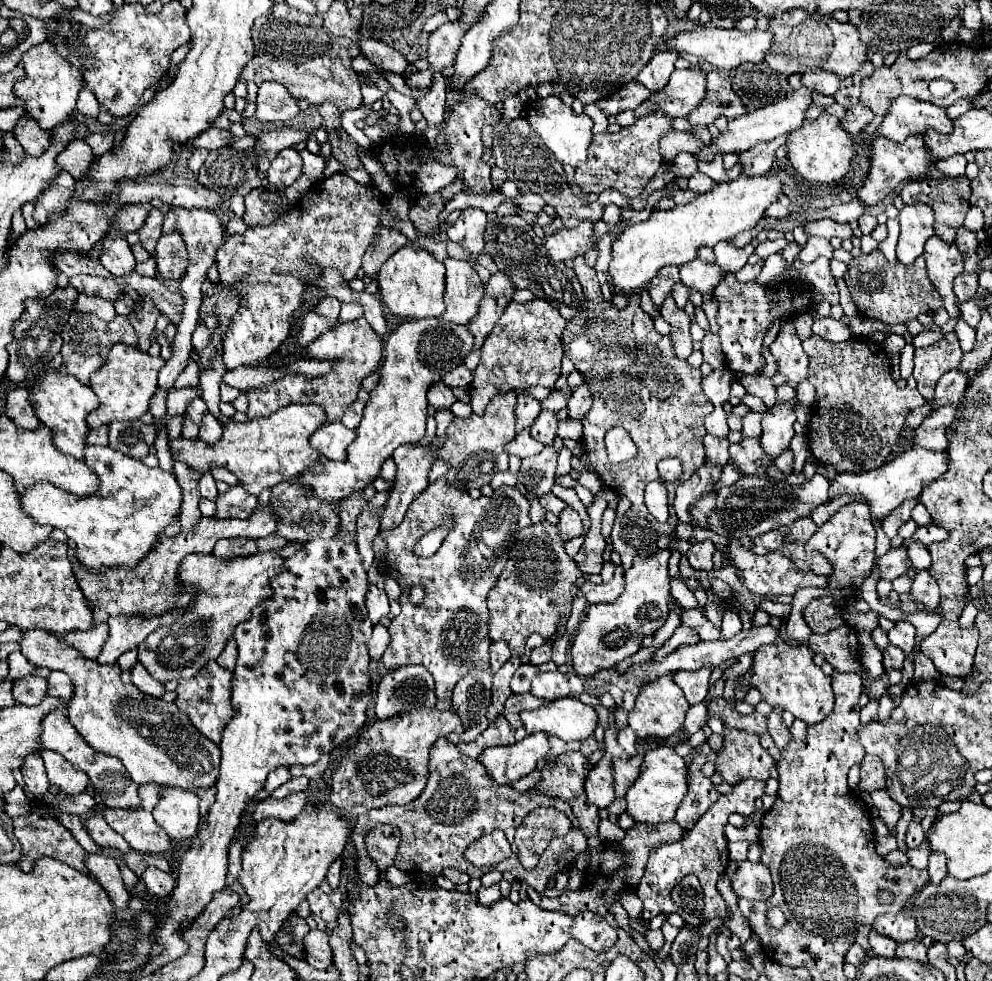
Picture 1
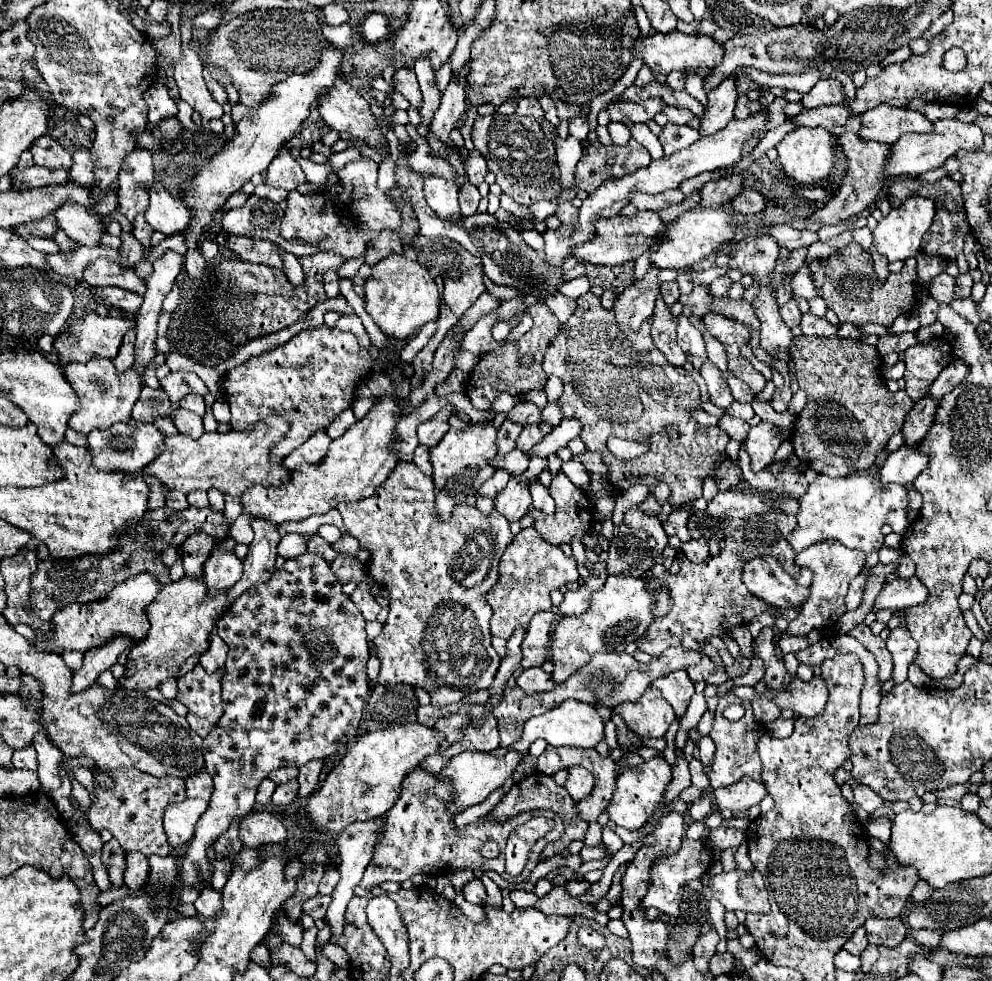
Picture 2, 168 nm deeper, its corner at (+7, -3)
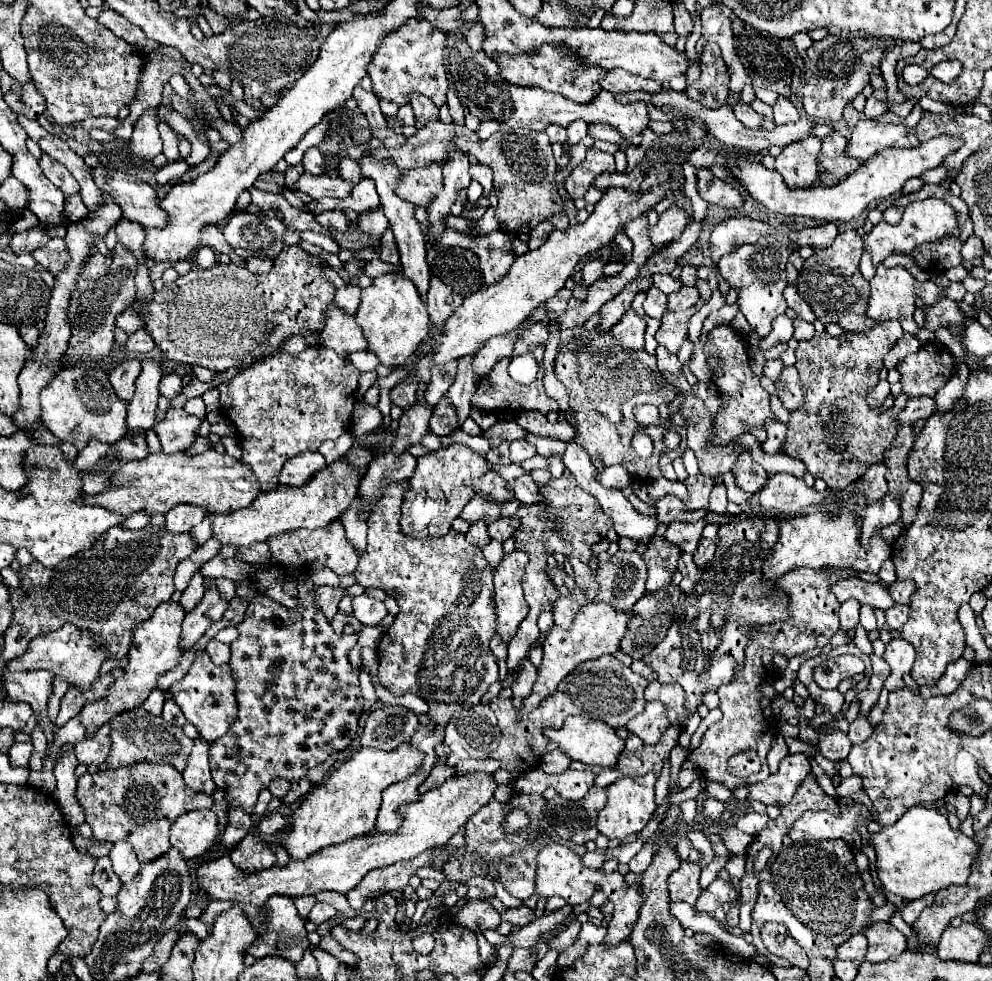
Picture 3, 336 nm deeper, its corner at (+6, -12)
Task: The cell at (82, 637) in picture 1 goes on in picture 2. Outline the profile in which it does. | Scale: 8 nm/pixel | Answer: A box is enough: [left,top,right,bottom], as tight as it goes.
[61,650,83,670]

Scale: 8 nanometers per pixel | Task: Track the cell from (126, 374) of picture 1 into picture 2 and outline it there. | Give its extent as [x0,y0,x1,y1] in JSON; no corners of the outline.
[61,356,143,434]

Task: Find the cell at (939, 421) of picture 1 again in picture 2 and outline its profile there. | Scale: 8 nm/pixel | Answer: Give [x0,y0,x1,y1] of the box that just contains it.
[881,444,929,484]

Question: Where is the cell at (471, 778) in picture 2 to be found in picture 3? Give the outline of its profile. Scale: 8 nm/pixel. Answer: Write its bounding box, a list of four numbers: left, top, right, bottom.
[196,773,496,907]

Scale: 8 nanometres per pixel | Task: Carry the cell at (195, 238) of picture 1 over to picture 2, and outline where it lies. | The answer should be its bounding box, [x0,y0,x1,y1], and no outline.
[145,182,191,236]

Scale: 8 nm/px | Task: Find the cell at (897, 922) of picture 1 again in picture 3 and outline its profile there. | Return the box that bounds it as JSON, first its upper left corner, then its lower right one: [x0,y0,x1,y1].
[866,923,906,963]

